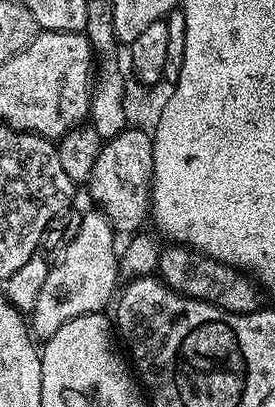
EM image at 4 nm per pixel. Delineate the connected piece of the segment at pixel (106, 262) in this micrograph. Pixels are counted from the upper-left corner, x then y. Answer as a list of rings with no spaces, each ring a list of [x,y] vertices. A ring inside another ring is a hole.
[[[90,208],[81,214],[81,223],[79,224],[79,236],[67,244],[65,250],[60,251],[57,263],[45,274],[45,279],[41,282],[41,287],[37,290],[37,299],[33,302],[33,318],[31,314],[31,333],[34,339],[47,340],[67,324],[67,320],[75,320],[75,316],[84,314],[96,314],[104,311],[105,305],[114,301],[115,295],[119,290],[119,271],[117,269],[117,260],[119,257],[118,235],[115,233],[109,217],[101,210]]]

